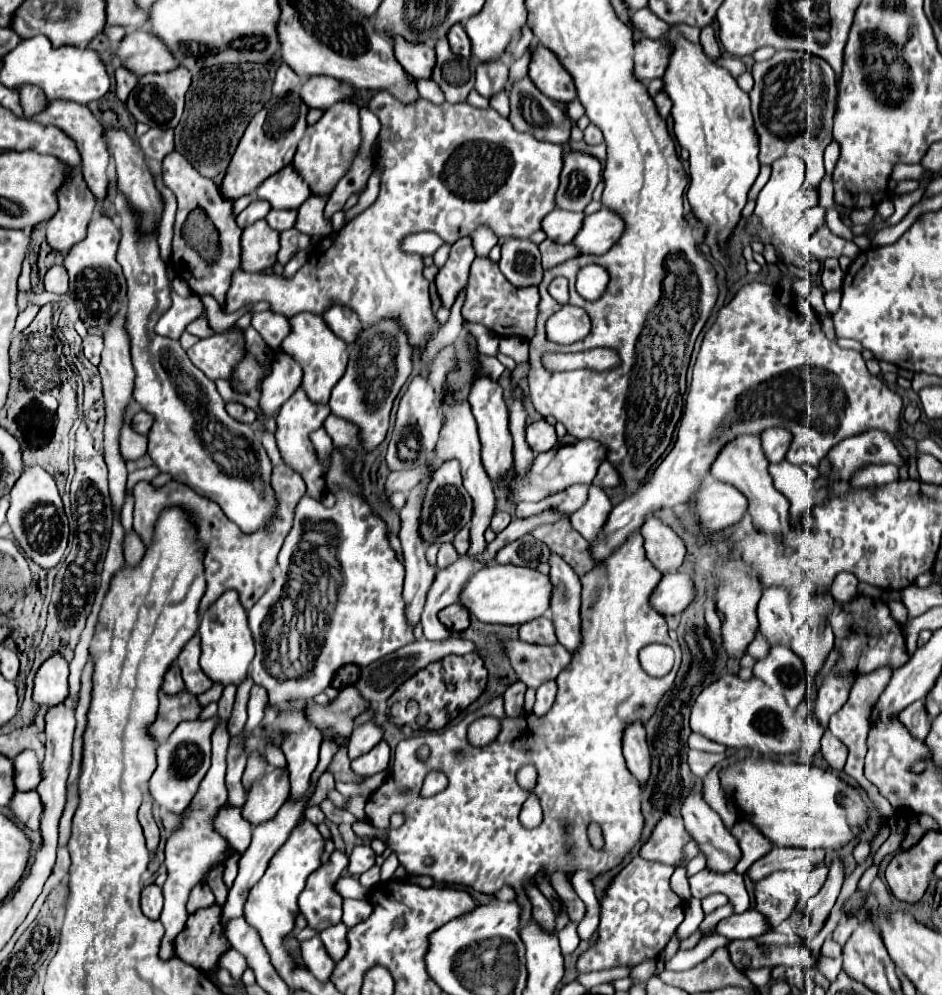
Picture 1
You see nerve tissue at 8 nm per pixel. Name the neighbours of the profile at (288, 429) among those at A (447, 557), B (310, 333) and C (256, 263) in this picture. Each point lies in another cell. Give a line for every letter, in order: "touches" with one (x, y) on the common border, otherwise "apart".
A: apart
B: touches (309, 396)
C: apart

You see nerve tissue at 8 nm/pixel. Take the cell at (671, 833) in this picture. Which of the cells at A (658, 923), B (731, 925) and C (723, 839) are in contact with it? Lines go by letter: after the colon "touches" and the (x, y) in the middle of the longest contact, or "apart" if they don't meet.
A: touches (657, 861)
B: apart
C: touches (685, 827)

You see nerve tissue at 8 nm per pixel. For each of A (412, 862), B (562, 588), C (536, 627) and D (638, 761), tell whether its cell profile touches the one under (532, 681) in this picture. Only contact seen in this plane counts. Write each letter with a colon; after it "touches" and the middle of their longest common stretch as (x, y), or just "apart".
A: touches (566, 667)
B: touches (565, 647)
C: touches (538, 644)
D: apart

